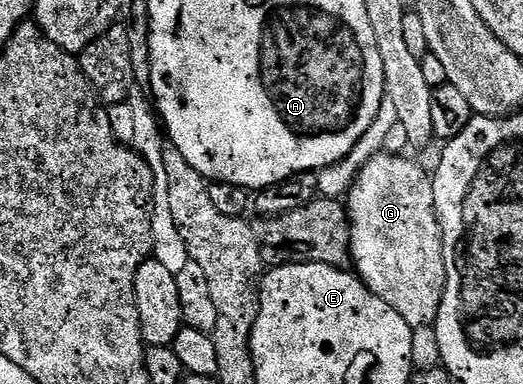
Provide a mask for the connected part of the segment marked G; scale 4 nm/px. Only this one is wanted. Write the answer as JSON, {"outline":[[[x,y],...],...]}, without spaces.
{"outline":[[[385,151],[377,153],[360,171],[349,192],[346,193],[344,197],[344,204],[350,219],[350,255],[357,276],[362,278],[362,282],[364,282],[375,295],[380,299],[384,299],[384,303],[388,303],[388,307],[392,307],[392,311],[400,314],[401,318],[404,319],[411,328],[415,329],[417,327],[431,326],[438,317],[439,305],[442,302],[443,291],[446,289],[447,265],[444,263],[442,228],[438,225],[438,212],[434,206],[434,182],[429,172],[425,173],[416,162],[409,161],[408,158],[409,156],[406,155],[398,156]]]}

